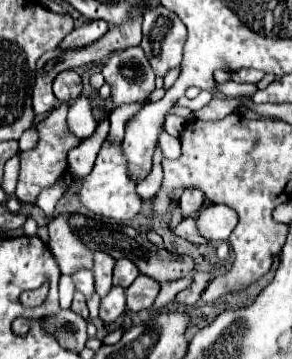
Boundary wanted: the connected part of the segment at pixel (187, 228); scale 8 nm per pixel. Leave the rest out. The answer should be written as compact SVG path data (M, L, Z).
M187 217L187 219L183 219L175 229L171 229L175 235L179 235L179 237L185 237L187 241L191 241L191 243L207 243L207 241L203 241L203 237L195 231L195 219L193 217Z

